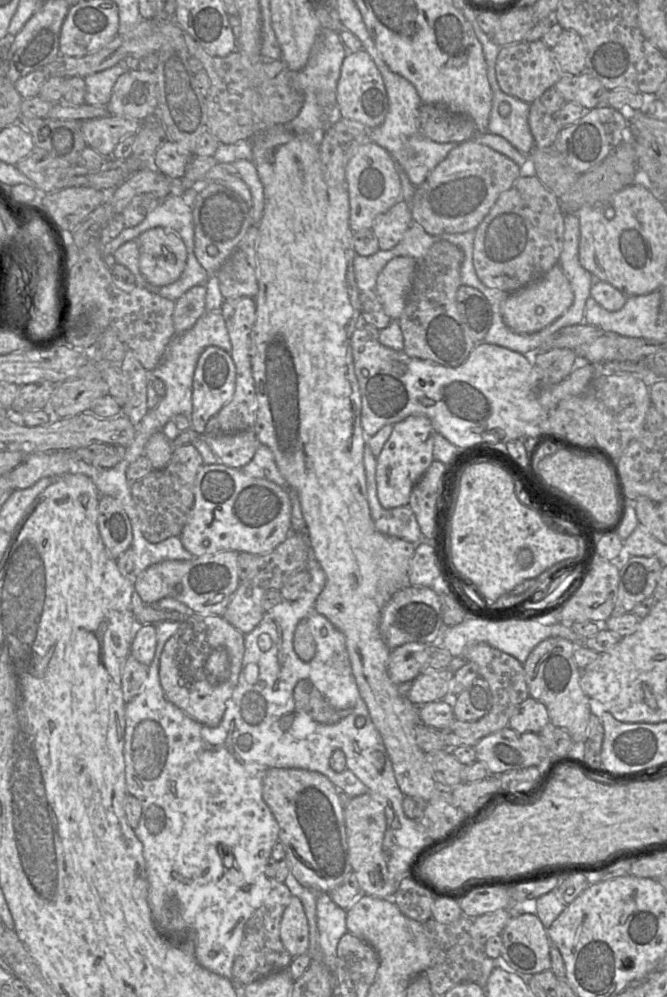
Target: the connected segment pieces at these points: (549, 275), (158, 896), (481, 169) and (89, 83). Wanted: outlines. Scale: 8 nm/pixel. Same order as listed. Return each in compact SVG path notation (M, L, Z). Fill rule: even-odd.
M555 264L542 278L516 291L508 292L501 304L505 325L515 333L531 334L551 324L572 304L573 292L560 266Z
M312 549L310 550L310 559L307 562L306 570L309 572L310 581L303 594L297 600L283 600L269 611L266 611L258 625L244 635L245 650L238 683L231 697L227 700L224 716L218 726L209 727L195 721L167 700L159 680L160 657L153 658L153 661L148 665L148 675L141 692L131 701L125 703L125 783L127 794L137 798L142 806L141 817L134 832L143 845L148 880L148 904L152 918L158 930L165 937L171 940L191 940L194 944L196 960L202 967L218 975L220 972L224 972L231 979L234 979L232 968L242 941L245 924L262 905L273 888L273 881L265 875L265 866L271 857L274 844L279 841L279 826L262 795L262 779L266 771L271 768L294 768L318 772L326 776L348 798L357 797L368 792L367 787L350 770L345 769L342 772L335 772L331 769L329 760L334 752L333 747L329 746L329 735L320 736L320 733L329 732L329 730L352 733L356 720L353 710L361 696L352 673L344 635L315 609L315 601L325 586L326 576L320 564L312 556ZM304 617L308 618L309 628L316 645L315 655L308 662L302 661L293 648L293 636L296 626Z
M472 139L458 143L448 155L428 174L426 179L416 186L410 202L412 220L432 235L462 233L474 230L490 211L499 195L508 190L520 177L520 167L507 156L479 144Z
M115 65L84 77L86 84L85 104L100 107L107 106L118 77L128 70L130 69L127 67Z

